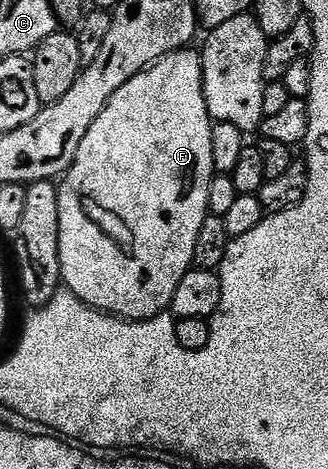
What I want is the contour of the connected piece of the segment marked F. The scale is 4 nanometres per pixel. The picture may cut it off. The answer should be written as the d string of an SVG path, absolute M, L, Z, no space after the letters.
M182 50L164 56L158 64L152 64L146 72L138 74L111 97L99 118L95 118L91 130L87 130L87 138L83 138L83 146L79 146L75 162L59 184L59 262L61 279L68 291L74 292L85 304L122 320L153 320L172 309L179 282L183 282L185 275L194 267L195 242L199 242L199 230L203 230L203 222L211 214L209 187L215 175L211 158L213 125L203 94L201 54L197 50Z

